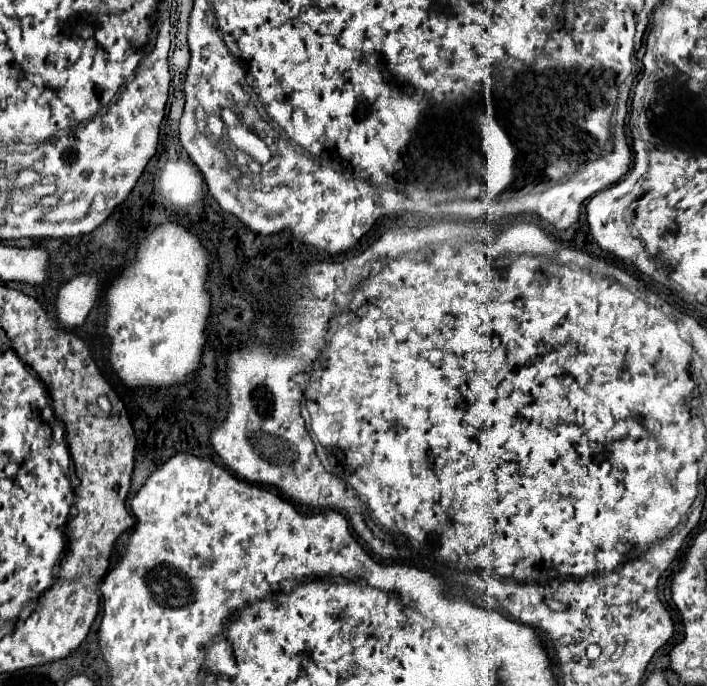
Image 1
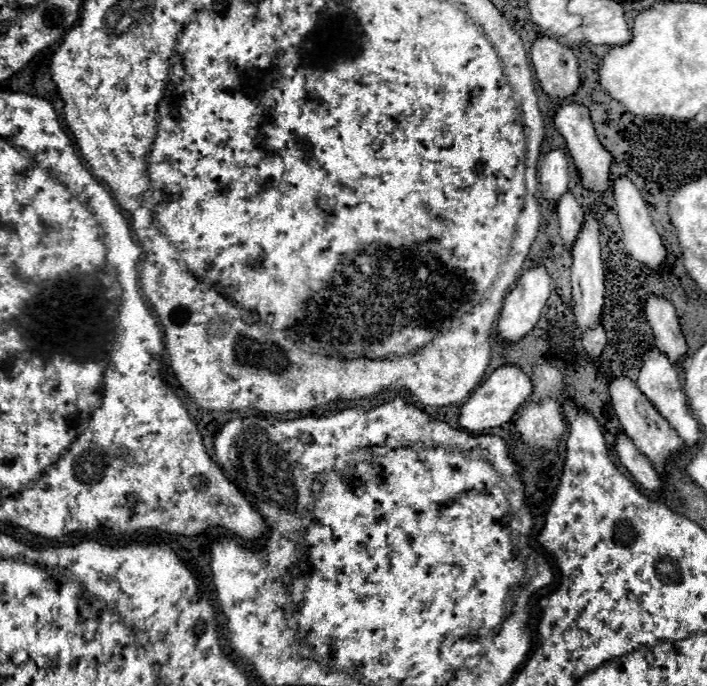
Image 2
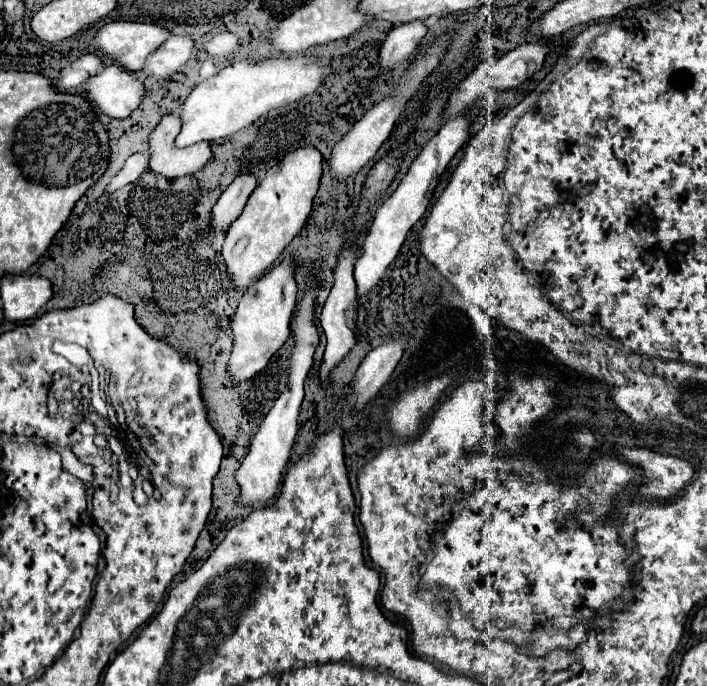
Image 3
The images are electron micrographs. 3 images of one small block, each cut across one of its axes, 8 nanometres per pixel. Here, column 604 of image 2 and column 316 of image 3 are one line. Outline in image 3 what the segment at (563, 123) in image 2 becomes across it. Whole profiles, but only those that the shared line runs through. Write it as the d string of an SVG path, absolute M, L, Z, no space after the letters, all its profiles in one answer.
M300 148L270 168L260 180L256 190L250 194L242 216L230 226L224 246L222 260L230 276L234 290L244 290L262 278L294 236L302 230L316 196L322 174L322 156L316 148Z

